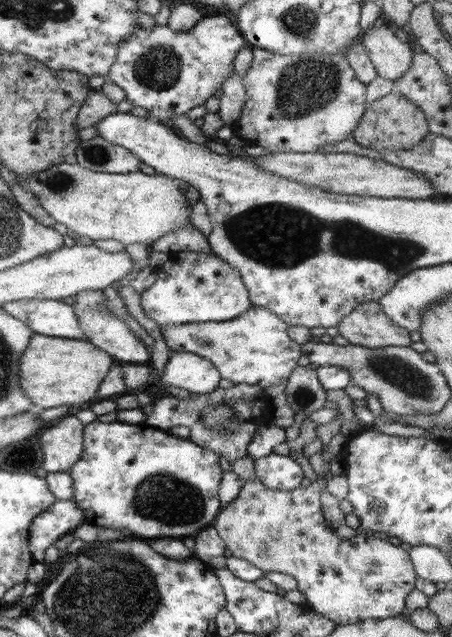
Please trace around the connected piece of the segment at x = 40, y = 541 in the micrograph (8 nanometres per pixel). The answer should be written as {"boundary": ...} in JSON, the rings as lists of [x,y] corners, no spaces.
{"boundary":[[[55,500],[45,511],[33,519],[29,533],[28,546],[35,562],[48,559],[46,549],[65,534],[85,523],[83,510],[71,500]]]}

